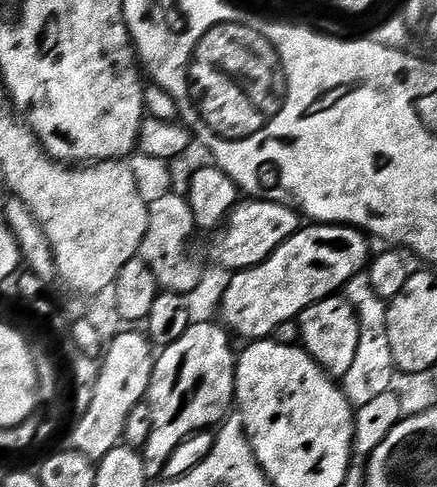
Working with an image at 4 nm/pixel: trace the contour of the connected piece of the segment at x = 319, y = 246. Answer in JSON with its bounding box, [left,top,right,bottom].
[220,224,371,340]

